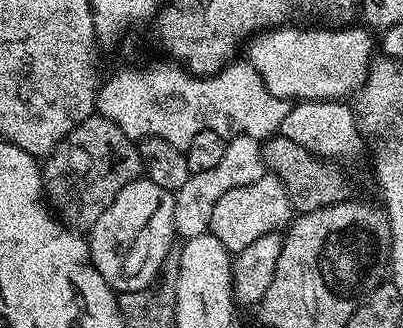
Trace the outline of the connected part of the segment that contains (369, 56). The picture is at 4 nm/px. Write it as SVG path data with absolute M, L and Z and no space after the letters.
M276 25L254 35L249 42L248 61L263 79L270 93L280 99L336 99L348 94L355 94L368 76L374 57L374 43L367 30L352 31L343 35L340 31L331 31L328 27L288 27Z

